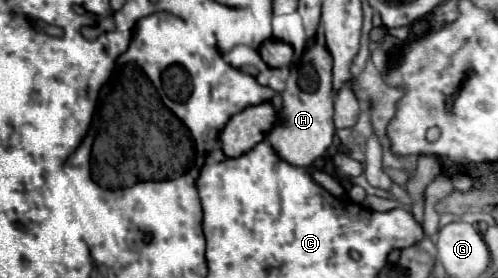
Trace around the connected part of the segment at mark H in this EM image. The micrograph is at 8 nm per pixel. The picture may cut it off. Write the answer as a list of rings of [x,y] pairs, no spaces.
[[[311,42],[307,48],[307,58],[311,62],[311,66],[317,72],[319,78],[319,86],[313,92],[303,90],[299,84],[289,84],[283,92],[283,104],[279,110],[279,118],[281,124],[275,126],[269,136],[267,142],[271,144],[271,148],[275,150],[275,154],[289,162],[291,166],[297,168],[311,168],[317,160],[321,160],[327,154],[327,148],[333,142],[335,136],[335,126],[333,126],[333,88],[331,88],[331,54],[327,52],[327,48],[319,46],[317,42]]]

